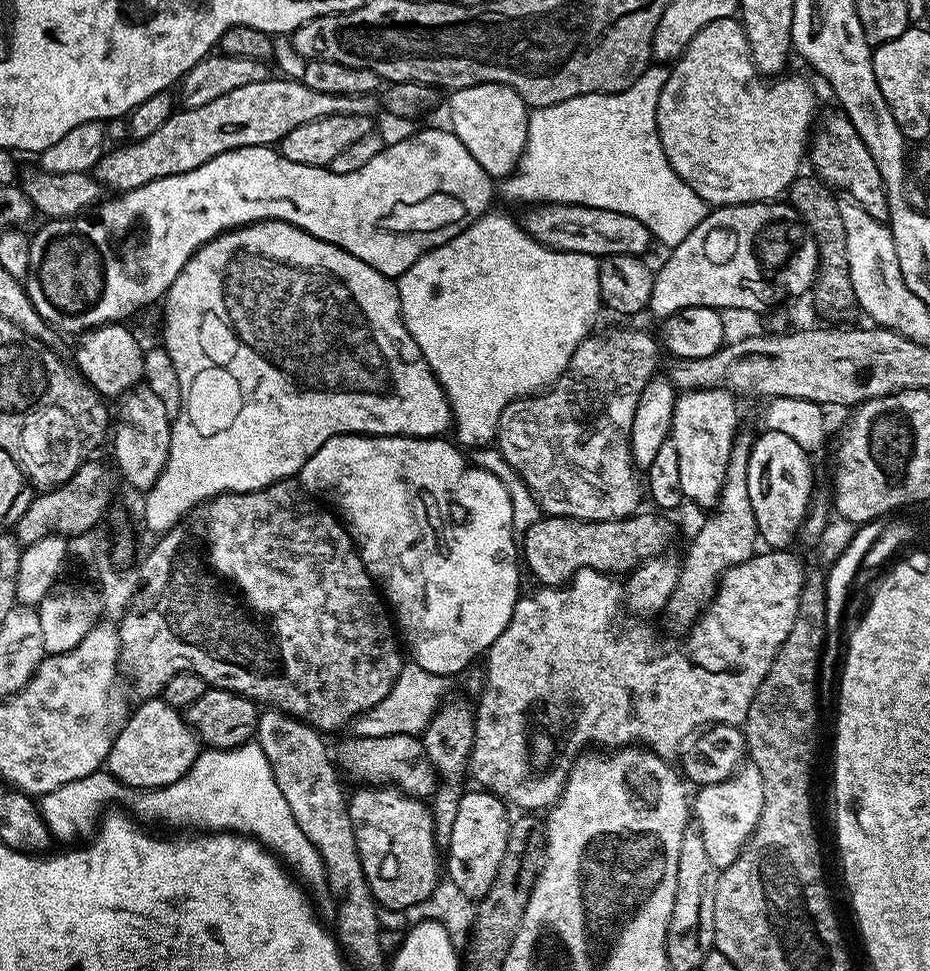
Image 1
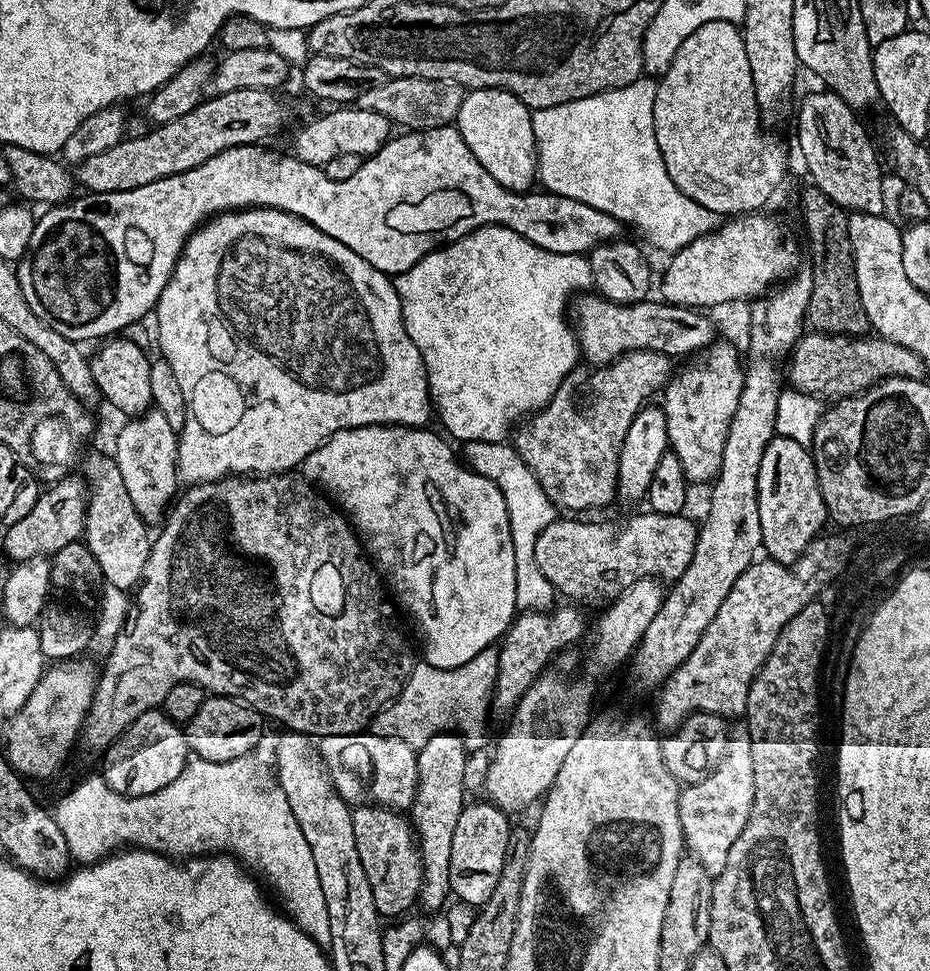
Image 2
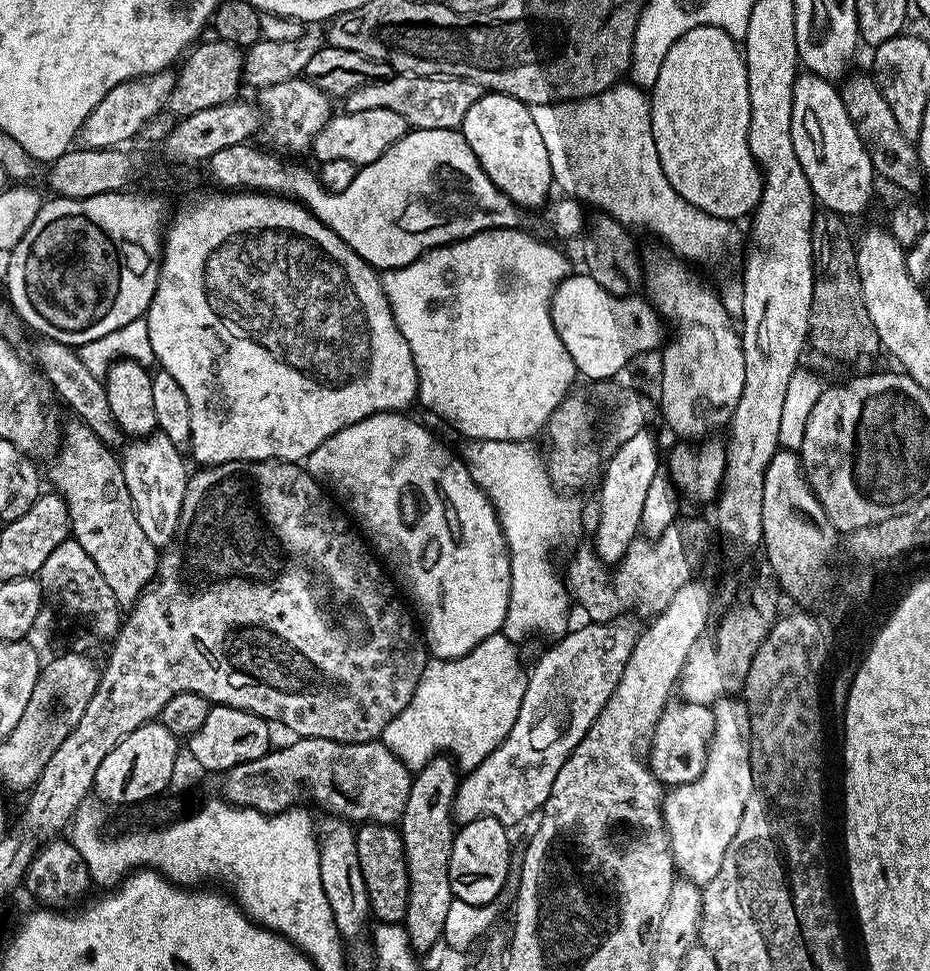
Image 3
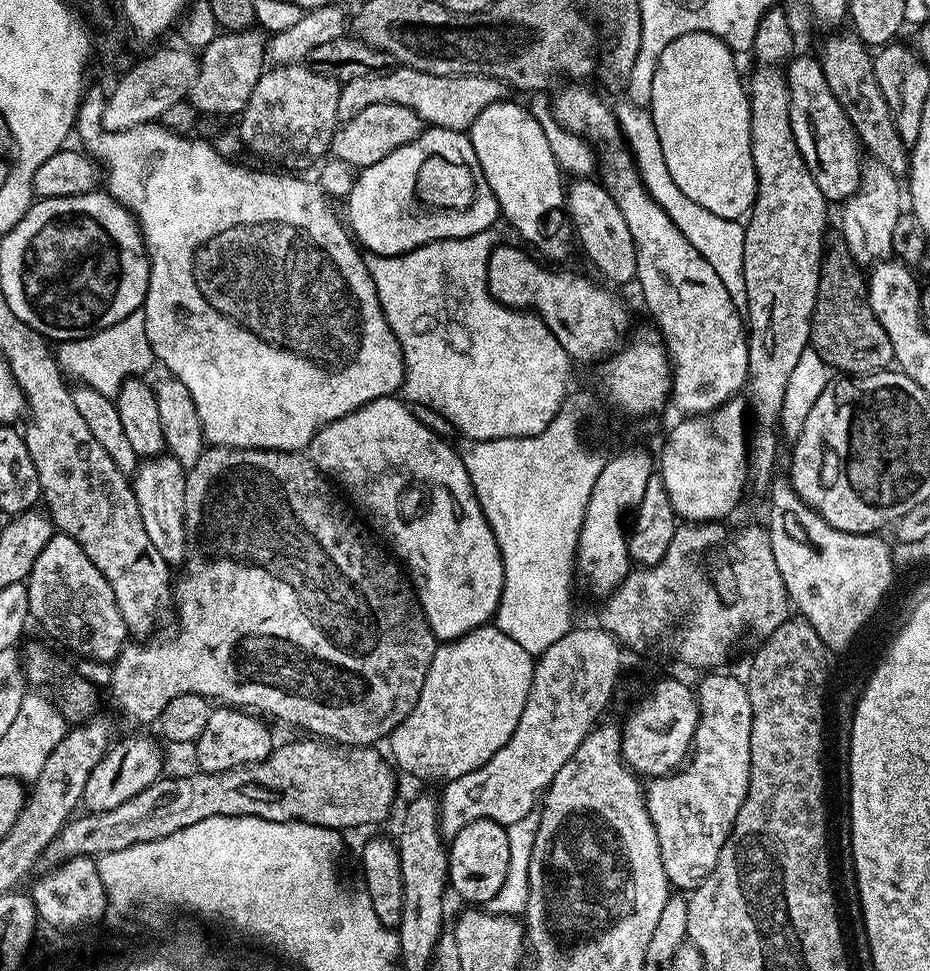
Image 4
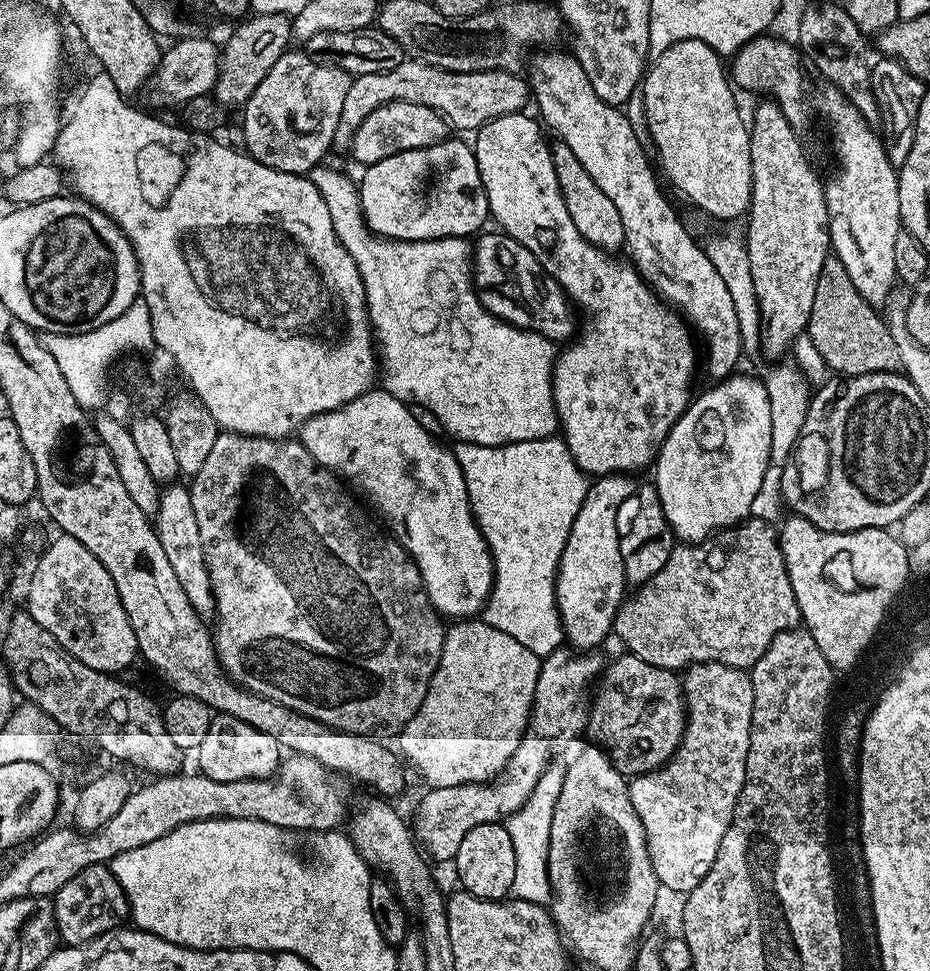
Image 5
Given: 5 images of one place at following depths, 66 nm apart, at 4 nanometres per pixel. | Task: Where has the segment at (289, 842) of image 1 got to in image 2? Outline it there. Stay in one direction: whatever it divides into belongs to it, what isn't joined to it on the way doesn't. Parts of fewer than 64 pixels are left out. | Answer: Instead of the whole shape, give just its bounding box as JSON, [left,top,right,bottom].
[54,755,330,945]

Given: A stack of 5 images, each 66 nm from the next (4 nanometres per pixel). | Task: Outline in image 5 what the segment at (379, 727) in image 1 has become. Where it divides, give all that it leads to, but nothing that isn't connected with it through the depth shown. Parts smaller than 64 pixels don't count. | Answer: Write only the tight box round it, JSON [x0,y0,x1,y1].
[398,618,541,788]

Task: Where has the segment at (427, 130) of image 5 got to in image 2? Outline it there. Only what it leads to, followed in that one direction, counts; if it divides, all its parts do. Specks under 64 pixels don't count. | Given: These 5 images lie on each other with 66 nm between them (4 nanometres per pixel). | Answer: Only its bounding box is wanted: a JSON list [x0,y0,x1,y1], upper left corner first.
[291,106,393,168]

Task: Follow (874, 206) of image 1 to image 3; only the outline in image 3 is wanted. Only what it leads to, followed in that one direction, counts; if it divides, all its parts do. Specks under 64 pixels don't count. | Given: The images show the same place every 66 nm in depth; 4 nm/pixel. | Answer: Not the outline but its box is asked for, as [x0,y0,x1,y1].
[790,70,878,218]

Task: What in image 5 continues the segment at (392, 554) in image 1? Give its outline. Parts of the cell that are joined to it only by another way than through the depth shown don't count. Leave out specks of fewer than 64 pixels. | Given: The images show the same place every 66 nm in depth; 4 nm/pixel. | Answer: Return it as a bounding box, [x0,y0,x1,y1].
[298,390,496,618]

